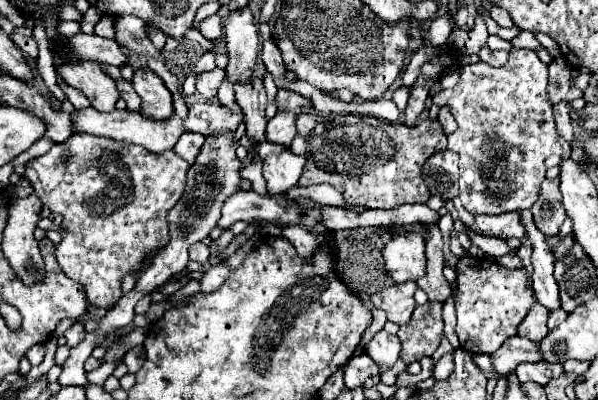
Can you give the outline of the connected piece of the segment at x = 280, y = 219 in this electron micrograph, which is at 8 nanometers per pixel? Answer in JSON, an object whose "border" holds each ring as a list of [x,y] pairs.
{"border":[[[238,191],[226,199],[222,205],[222,217],[218,219],[216,227],[226,229],[236,221],[246,223],[302,223],[308,229],[314,229],[318,225],[320,213],[314,209],[308,215],[300,213],[300,207],[294,201],[288,201],[284,195],[274,197],[262,197],[254,191]]]}

